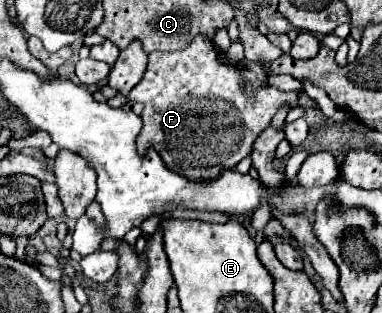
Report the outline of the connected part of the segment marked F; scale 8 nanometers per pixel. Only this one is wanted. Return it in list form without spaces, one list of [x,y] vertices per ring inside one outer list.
[[[199,34],[197,38],[193,38],[193,42],[179,52],[171,52],[171,54],[151,52],[143,80],[127,94],[131,102],[145,104],[145,110],[141,114],[143,128],[137,136],[137,152],[145,154],[149,148],[157,150],[157,154],[163,158],[169,170],[193,182],[219,178],[221,170],[231,170],[245,156],[249,156],[249,150],[253,150],[253,142],[269,126],[271,118],[283,104],[297,108],[301,98],[301,94],[295,90],[283,92],[269,84],[253,90],[253,94],[245,94],[243,88],[245,88],[243,70],[237,64],[219,62],[219,50],[215,48],[213,40],[205,34]]]

